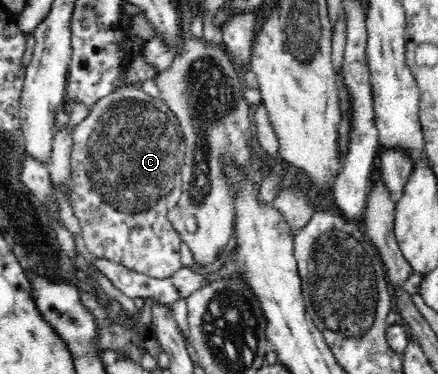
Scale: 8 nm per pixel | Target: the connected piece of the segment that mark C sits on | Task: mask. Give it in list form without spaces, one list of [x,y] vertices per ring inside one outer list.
[[[129,85],[125,89],[119,89],[117,92],[111,92],[108,96],[102,97],[99,101],[90,107],[90,112],[84,120],[75,124],[71,129],[73,149],[71,153],[71,185],[73,186],[73,199],[71,199],[71,207],[78,218],[81,237],[84,240],[87,250],[95,258],[105,258],[109,261],[123,264],[129,269],[137,272],[145,273],[151,277],[164,278],[169,277],[181,267],[181,235],[179,231],[172,226],[167,219],[167,212],[173,209],[178,198],[182,194],[182,173],[181,166],[183,164],[186,143],[180,130],[180,125],[174,113],[167,109],[164,101],[160,97],[152,97],[146,94],[142,88]]]

